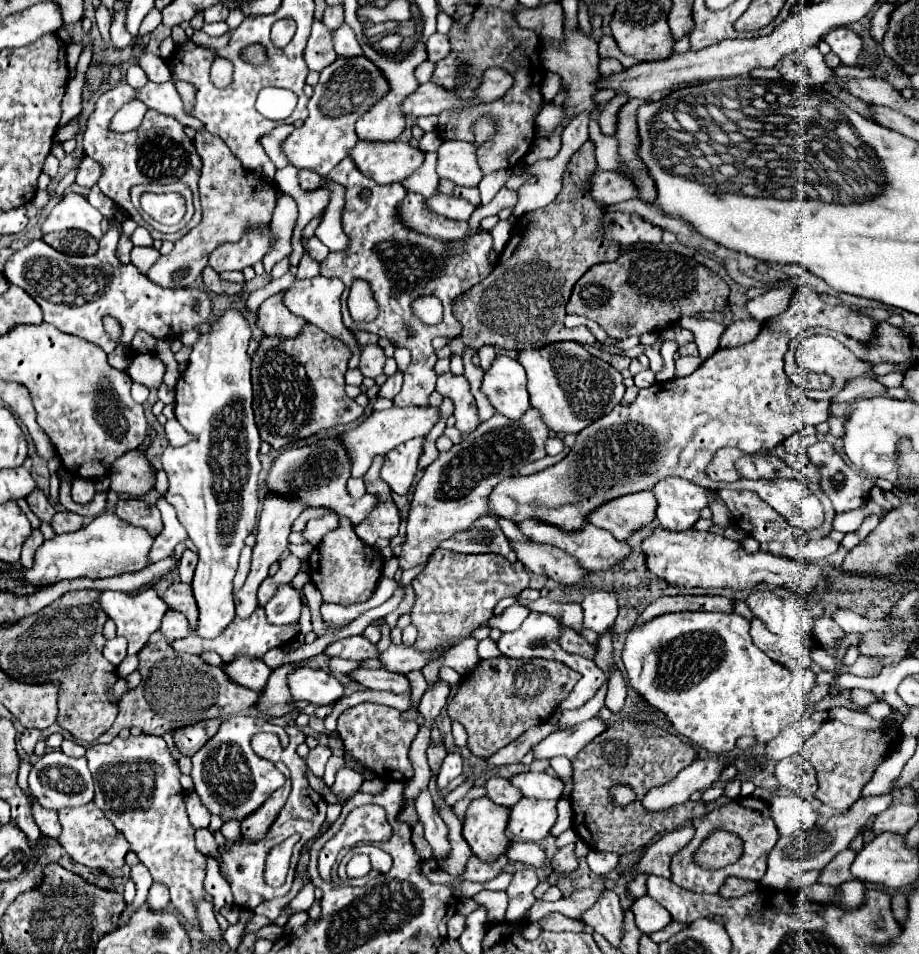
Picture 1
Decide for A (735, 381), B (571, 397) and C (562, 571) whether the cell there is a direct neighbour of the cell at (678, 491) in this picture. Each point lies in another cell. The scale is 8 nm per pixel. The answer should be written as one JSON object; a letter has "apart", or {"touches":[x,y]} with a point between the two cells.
{"A":{"touches":[681,478]},"B":"apart","C":"apart"}

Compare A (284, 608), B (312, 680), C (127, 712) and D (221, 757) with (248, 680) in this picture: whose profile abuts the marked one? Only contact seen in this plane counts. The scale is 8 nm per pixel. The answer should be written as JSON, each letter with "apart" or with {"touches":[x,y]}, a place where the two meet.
{"A":"apart","B":"apart","C":{"touches":[236,682]},"D":"apart"}

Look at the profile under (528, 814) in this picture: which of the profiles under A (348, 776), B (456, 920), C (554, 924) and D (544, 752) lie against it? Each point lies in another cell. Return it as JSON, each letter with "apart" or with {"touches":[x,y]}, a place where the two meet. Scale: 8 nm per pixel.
{"A":"apart","B":"apart","C":"apart","D":"apart"}

